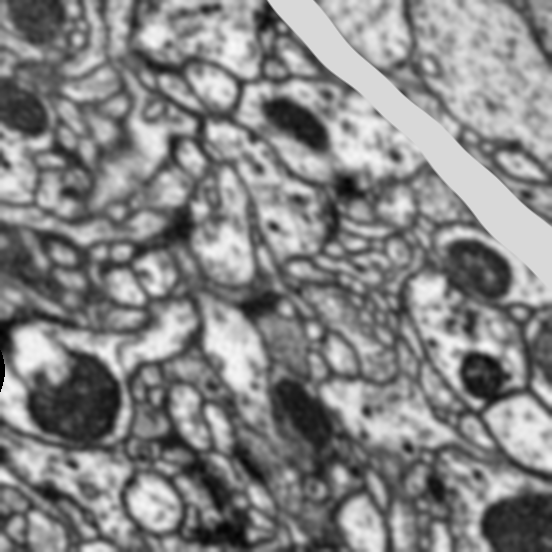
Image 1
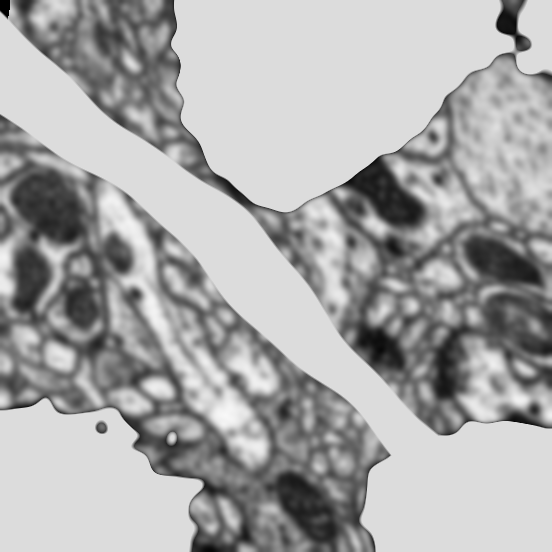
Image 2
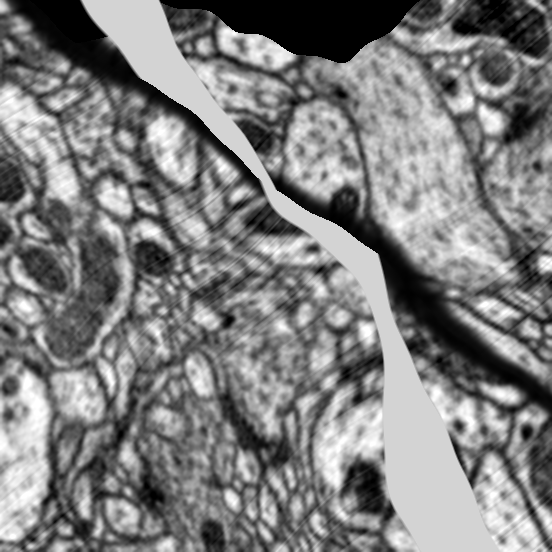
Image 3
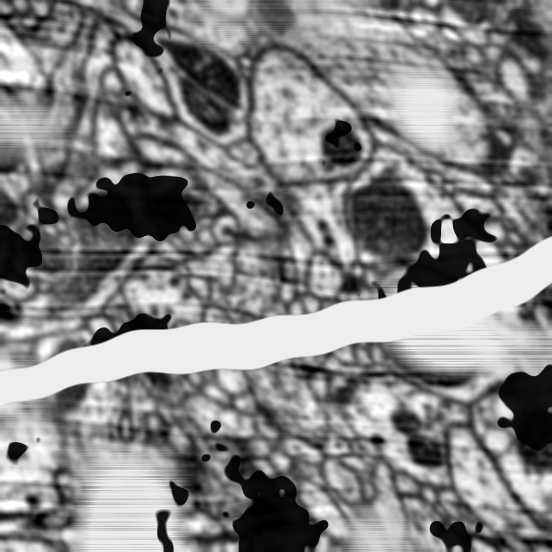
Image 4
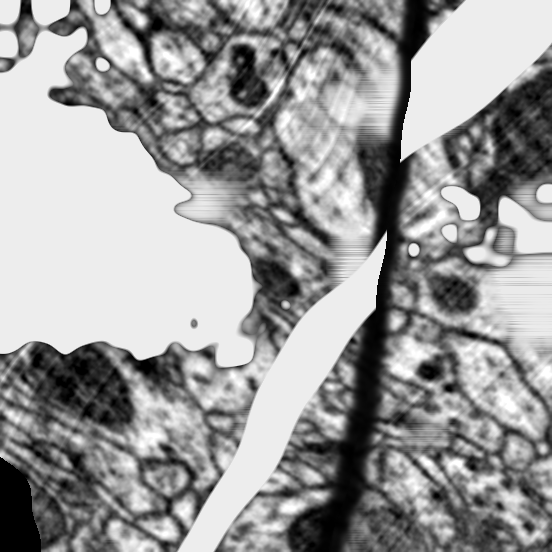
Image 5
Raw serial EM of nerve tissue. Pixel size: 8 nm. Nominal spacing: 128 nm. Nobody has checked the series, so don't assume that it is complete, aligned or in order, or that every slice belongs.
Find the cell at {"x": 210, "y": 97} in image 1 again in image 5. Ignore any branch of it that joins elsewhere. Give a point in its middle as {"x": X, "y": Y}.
{"x": 176, "y": 59}

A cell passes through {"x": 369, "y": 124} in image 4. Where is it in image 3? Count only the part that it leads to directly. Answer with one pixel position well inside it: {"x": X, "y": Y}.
{"x": 520, "y": 297}

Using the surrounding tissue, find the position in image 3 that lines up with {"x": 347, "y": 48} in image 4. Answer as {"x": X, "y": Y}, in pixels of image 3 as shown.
{"x": 382, "y": 116}

